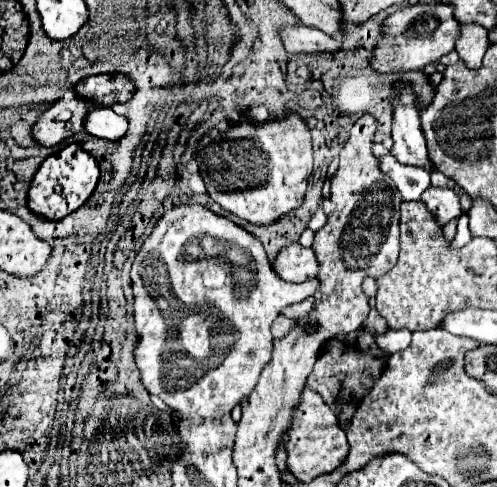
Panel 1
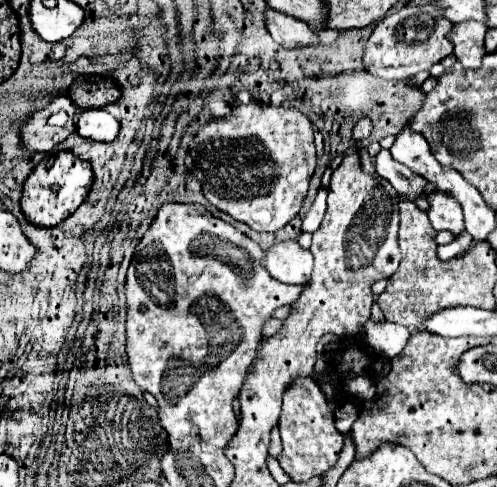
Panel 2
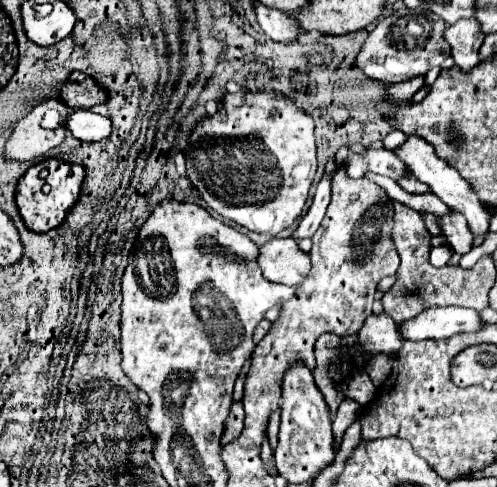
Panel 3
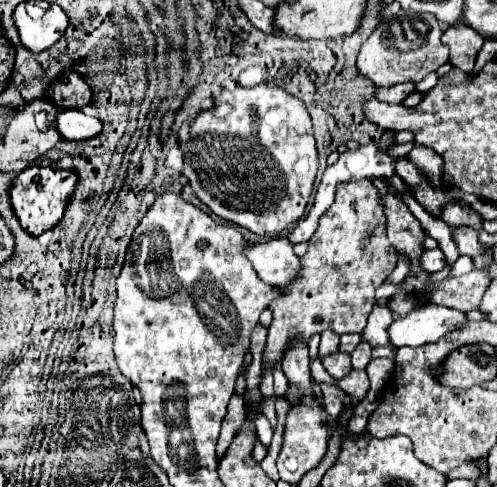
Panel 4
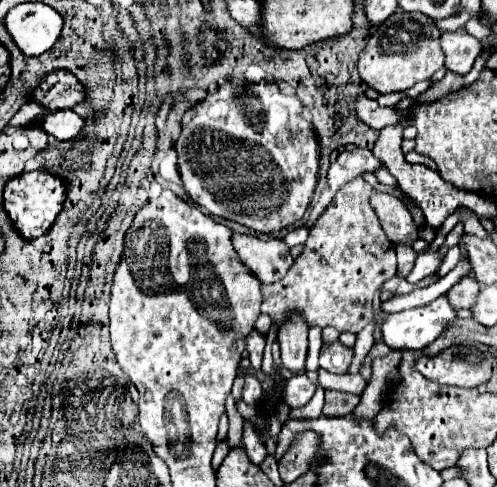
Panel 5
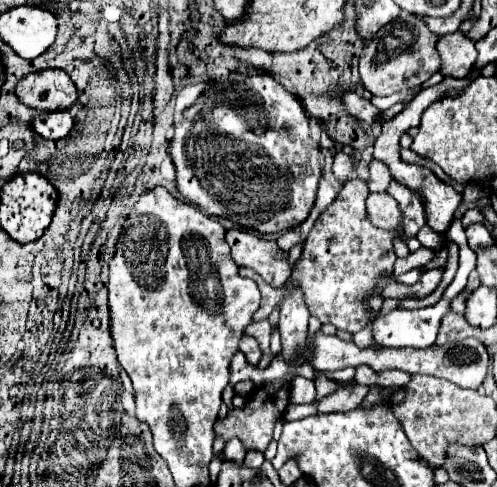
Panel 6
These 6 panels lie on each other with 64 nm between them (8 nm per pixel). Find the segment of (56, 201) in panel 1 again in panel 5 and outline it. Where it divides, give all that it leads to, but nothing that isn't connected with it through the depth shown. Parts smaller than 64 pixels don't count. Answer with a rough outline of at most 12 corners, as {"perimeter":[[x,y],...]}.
{"perimeter":[[22,172],[4,210],[24,240],[46,234],[66,200],[64,182]]}

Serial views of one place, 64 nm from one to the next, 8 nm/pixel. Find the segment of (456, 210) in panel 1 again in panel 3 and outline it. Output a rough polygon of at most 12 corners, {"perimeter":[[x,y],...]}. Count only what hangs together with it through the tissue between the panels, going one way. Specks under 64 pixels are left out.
{"perimeter":[[456,210],[438,218],[454,252],[472,250],[474,234]]}

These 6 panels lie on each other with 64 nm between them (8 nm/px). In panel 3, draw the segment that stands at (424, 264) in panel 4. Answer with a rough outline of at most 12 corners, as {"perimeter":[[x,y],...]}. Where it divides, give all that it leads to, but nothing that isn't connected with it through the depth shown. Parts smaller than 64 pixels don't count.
{"perimeter":[[452,248],[430,250],[430,264],[442,268],[452,258]]}

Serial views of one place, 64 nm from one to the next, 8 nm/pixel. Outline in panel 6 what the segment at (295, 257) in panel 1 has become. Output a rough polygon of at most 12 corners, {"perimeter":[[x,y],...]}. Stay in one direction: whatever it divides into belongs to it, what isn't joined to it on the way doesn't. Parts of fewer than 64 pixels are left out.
{"perimeter":[[228,230],[226,242],[238,266],[254,268],[280,288],[292,274],[276,240]]}

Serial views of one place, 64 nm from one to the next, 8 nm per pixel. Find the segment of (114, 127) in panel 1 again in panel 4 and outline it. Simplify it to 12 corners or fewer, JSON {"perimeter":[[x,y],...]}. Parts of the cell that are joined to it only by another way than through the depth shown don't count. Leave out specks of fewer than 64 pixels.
{"perimeter":[[62,110],[54,128],[62,140],[86,140],[102,122],[78,110]]}

